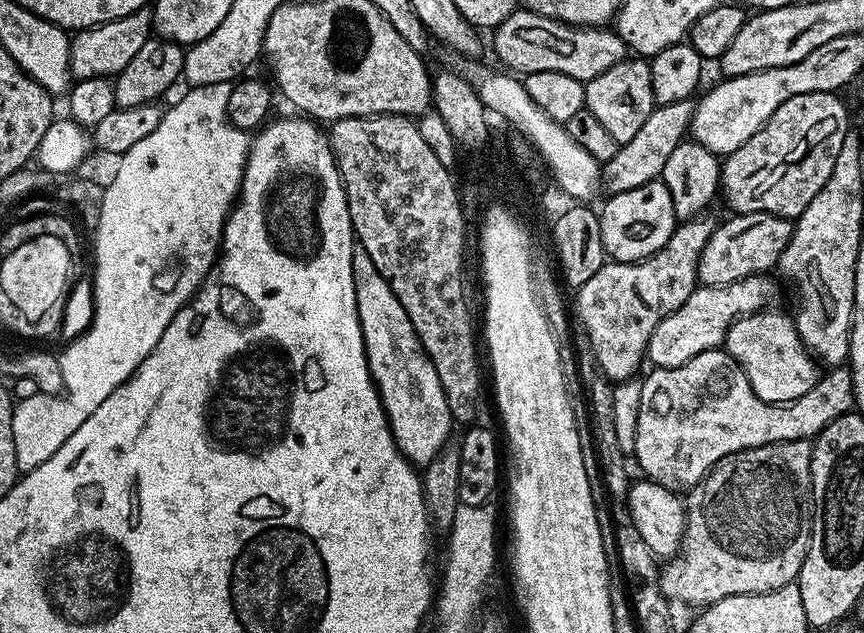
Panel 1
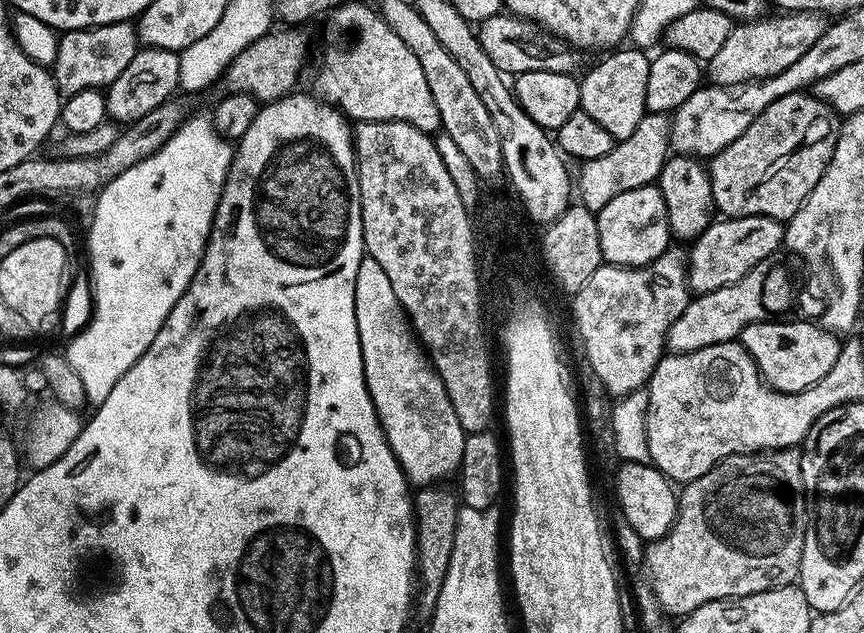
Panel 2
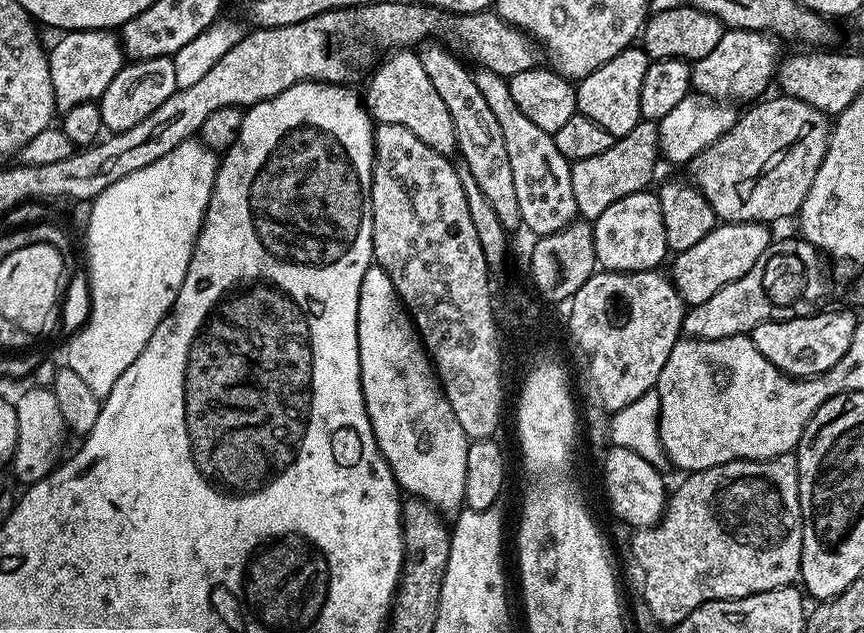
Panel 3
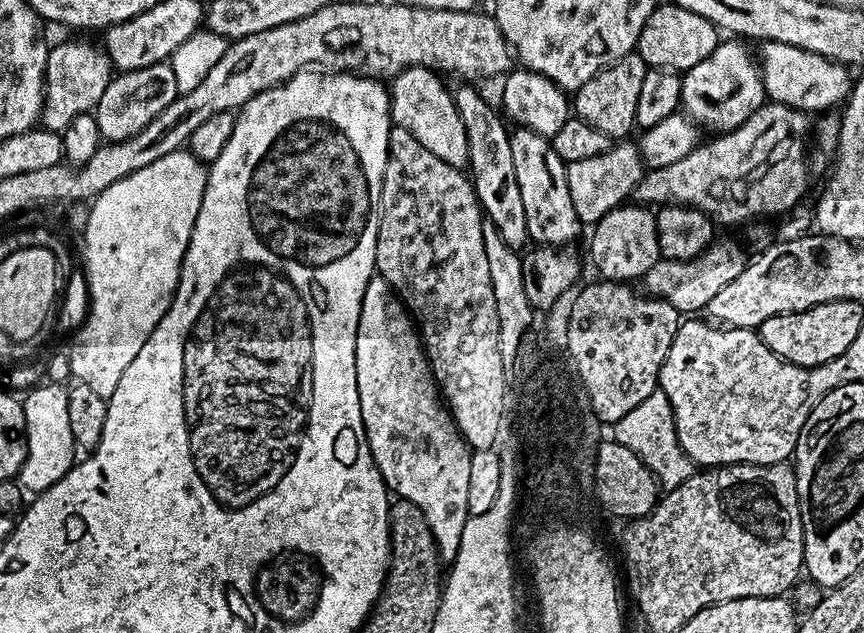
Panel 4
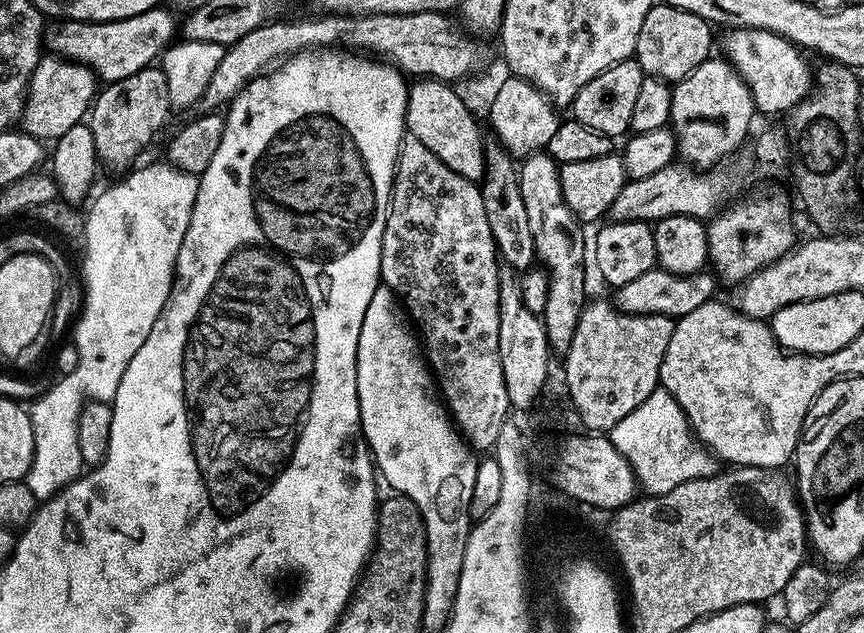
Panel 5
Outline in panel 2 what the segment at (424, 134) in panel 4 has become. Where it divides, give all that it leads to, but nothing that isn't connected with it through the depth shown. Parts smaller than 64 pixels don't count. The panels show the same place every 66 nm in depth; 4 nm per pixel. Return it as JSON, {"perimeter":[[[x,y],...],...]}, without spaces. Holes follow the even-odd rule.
{"perimeter":[[[345,2],[327,13],[324,22],[324,49],[320,52],[320,69],[316,72],[316,81],[312,84],[313,89],[311,88],[321,101],[338,102],[345,117],[356,122],[401,120],[429,134],[441,131],[438,106],[434,102],[434,94],[430,94],[430,86],[426,86],[426,78],[422,75],[422,66],[418,66],[418,58],[410,54],[406,42],[402,42],[402,38],[398,38],[398,34],[390,30],[375,7],[367,8],[364,4]]]}

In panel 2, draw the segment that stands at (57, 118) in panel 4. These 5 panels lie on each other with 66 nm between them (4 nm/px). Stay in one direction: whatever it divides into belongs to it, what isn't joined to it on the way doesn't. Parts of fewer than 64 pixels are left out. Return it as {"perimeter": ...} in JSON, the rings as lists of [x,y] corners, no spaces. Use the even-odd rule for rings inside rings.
{"perimeter":[[[123,20],[117,24],[103,24],[97,28],[80,28],[77,32],[65,32],[56,45],[56,62],[50,71],[56,77],[56,85],[65,97],[82,90],[107,89],[109,84],[130,66],[138,51],[135,23]]]}

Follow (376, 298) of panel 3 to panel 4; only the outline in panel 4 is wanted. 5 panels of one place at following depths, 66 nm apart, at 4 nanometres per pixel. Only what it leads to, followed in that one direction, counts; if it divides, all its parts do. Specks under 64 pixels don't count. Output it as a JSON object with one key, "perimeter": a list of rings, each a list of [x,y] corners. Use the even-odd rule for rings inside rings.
{"perimeter":[[[378,274],[362,294],[356,335],[356,377],[370,454],[389,493],[414,502],[430,526],[441,561],[451,562],[468,521],[473,449],[452,420],[432,377],[420,333],[404,302]]]}

